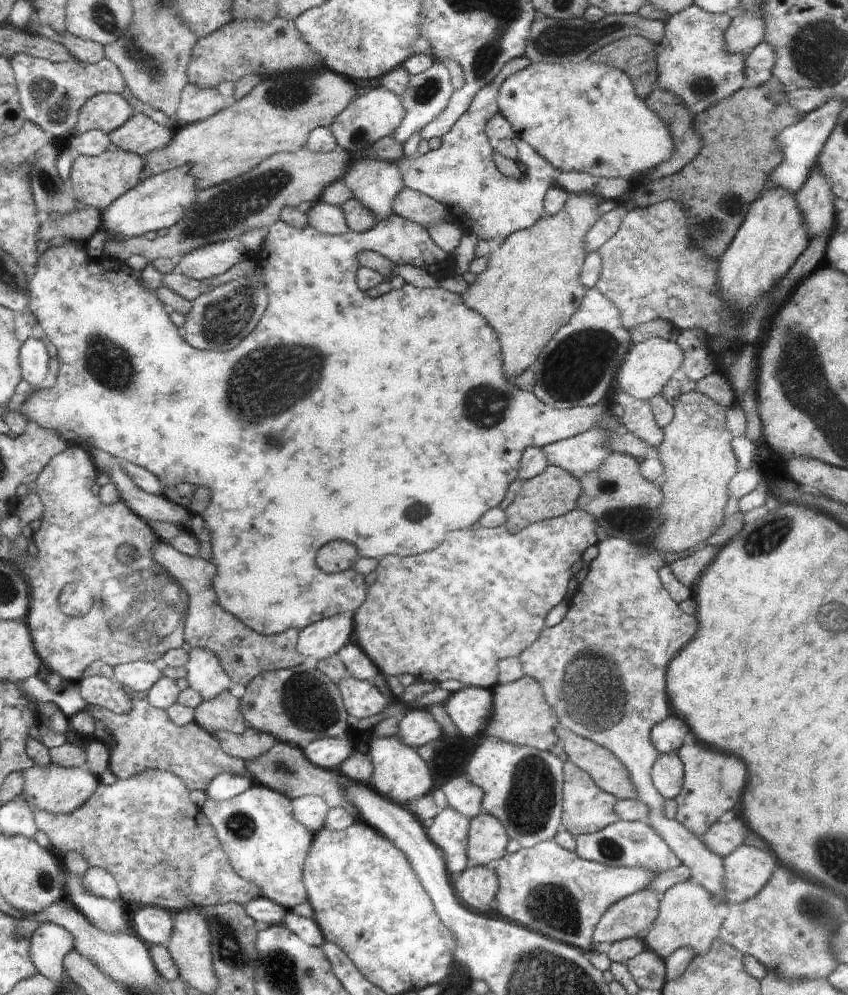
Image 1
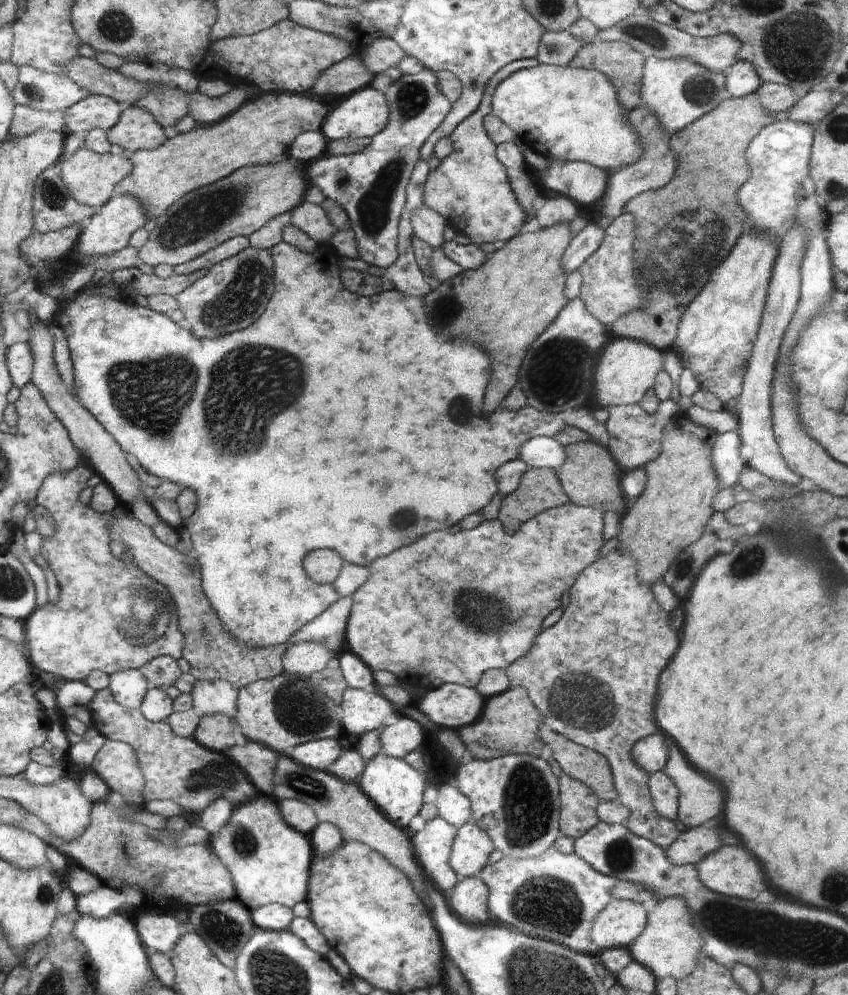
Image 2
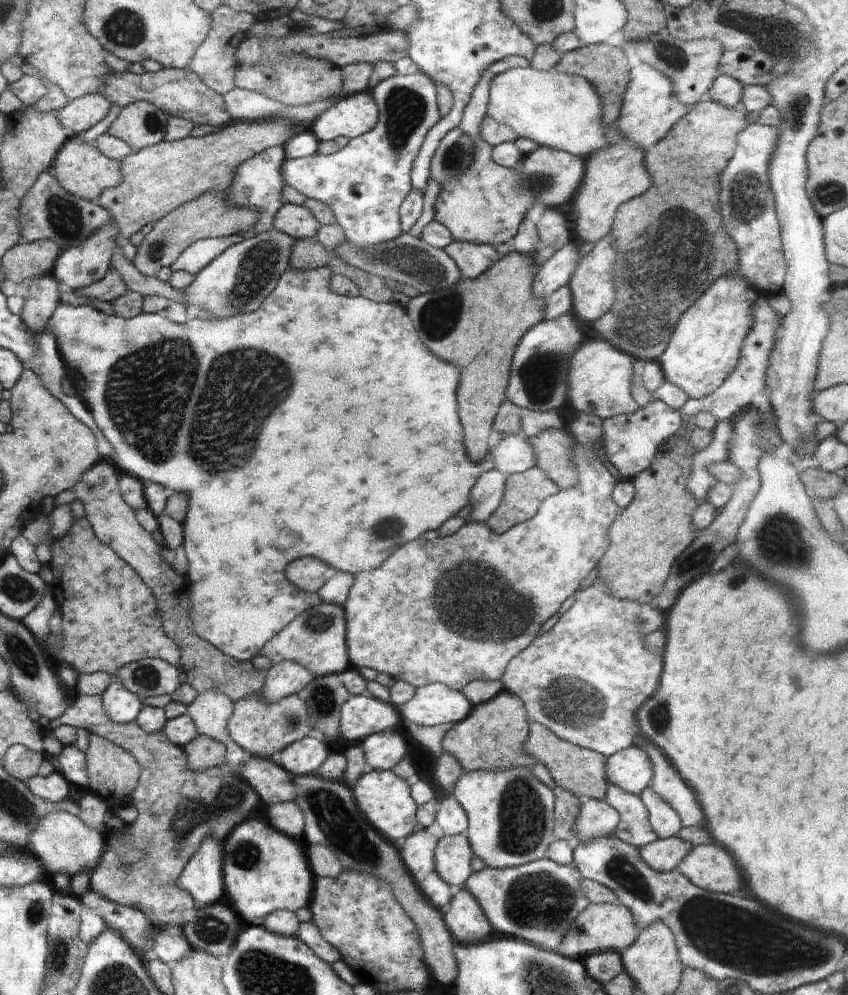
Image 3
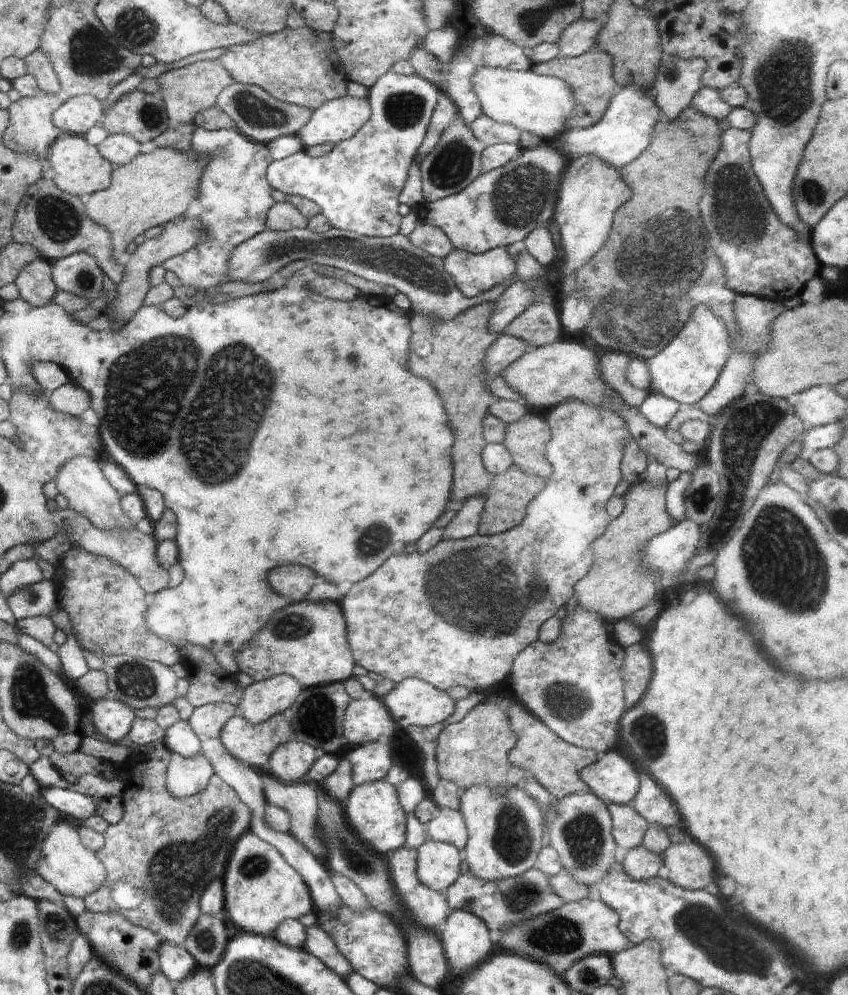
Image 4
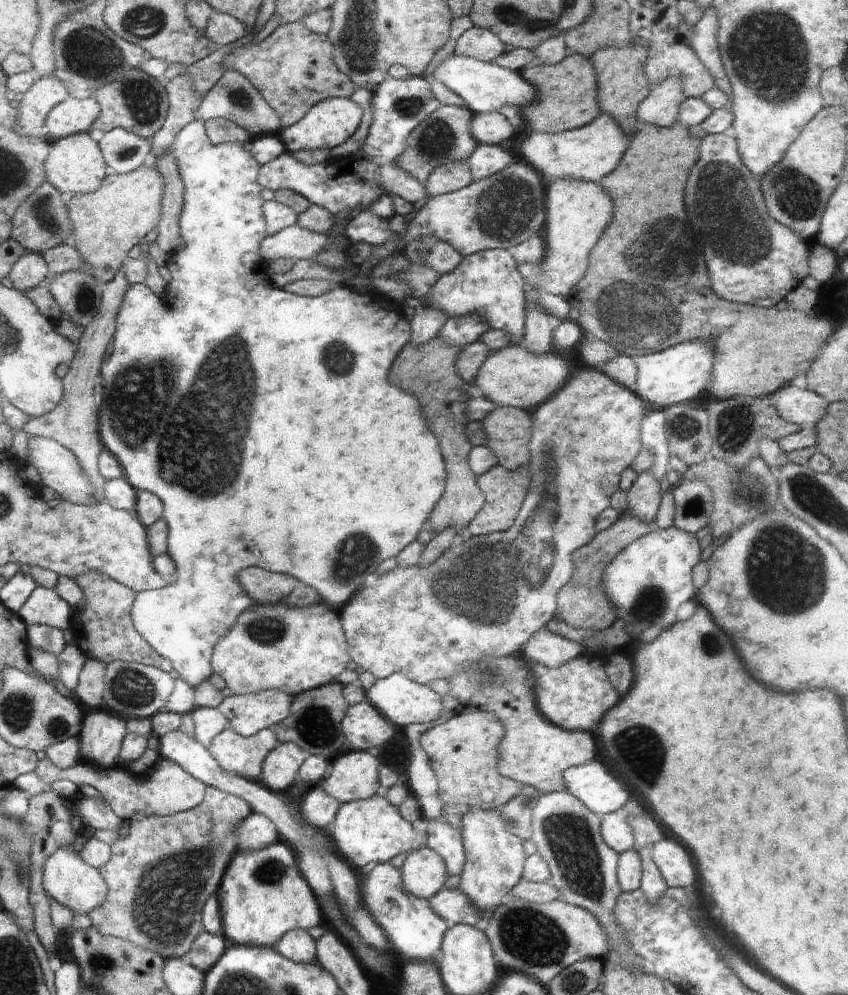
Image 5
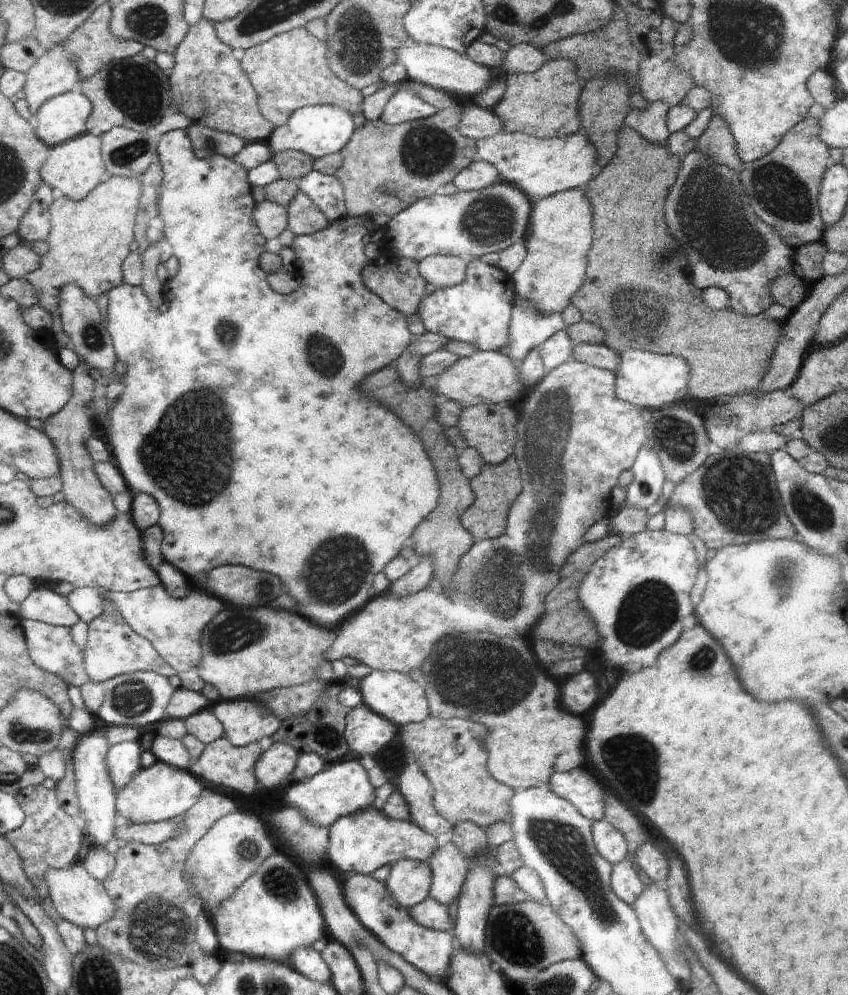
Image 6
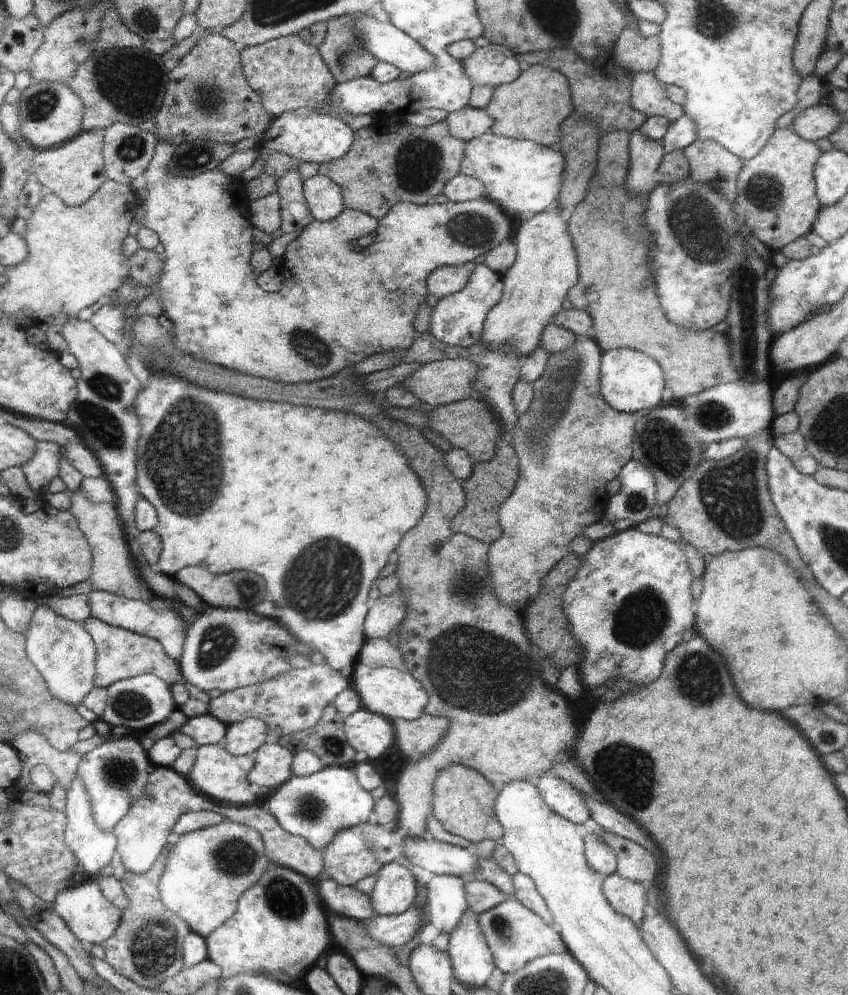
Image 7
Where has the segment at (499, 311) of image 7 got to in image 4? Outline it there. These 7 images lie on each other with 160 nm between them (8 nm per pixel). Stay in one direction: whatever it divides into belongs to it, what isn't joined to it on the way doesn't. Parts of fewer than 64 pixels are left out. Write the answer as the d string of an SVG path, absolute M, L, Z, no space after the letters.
M592 153L576 157L568 166L570 168L562 174L560 198L554 210L554 220L560 230L565 254L563 279L577 272L602 248L610 234L614 212L632 196L632 188L623 181L621 170L600 157L594 157Z

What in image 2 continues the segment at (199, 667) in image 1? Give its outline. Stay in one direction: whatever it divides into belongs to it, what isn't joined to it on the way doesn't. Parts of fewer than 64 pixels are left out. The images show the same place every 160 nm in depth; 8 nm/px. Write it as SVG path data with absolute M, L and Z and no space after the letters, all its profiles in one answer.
M196 680L191 692L193 710L201 717L222 713L234 721L238 693L234 685L225 680Z

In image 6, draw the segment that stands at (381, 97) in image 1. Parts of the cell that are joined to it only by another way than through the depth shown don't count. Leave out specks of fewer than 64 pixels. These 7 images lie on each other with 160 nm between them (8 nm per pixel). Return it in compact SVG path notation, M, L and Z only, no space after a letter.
M308 105L295 110L283 125L273 127L266 141L273 154L295 150L316 159L341 151L348 144L355 129L353 114L347 110L336 105Z

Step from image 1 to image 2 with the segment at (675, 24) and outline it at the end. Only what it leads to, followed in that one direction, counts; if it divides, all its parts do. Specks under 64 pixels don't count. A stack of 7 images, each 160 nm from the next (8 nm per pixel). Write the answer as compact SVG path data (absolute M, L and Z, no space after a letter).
M655 54L647 56L641 78L641 102L644 108L657 116L657 121L668 132L682 130L690 122L713 111L722 101L731 97L725 80L727 72L719 73L701 67L699 62L690 57L660 59Z

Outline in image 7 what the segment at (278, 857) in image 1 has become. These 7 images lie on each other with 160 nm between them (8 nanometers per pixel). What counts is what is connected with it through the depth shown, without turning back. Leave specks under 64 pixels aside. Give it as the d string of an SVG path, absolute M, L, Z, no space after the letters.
M269 864L260 880L247 888L236 912L206 937L206 958L218 965L223 979L238 973L264 975L282 970L292 978L306 974L332 940L328 912L311 881L291 868Z

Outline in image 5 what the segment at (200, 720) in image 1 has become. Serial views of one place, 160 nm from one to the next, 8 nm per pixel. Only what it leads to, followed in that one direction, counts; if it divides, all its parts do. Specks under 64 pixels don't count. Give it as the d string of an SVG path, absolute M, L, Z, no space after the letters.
M46 757L40 760L40 766L34 772L42 780L50 783L56 782L56 780L70 780L78 787L86 784L86 786L96 788L101 798L106 799L109 806L114 806L114 808L118 806L117 815L124 821L128 821L134 812L170 816L177 812L190 810L204 800L207 787L203 782L189 775L179 764L169 761L167 758L160 758L155 764L155 770L150 775L134 775L120 765L114 766L114 768L97 767L92 763L84 762L83 759L66 768L54 764Z

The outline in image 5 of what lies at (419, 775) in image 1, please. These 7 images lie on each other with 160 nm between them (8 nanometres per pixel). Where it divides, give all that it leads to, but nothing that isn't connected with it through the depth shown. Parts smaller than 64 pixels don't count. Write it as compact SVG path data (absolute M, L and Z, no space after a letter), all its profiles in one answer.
M384 792L369 799L342 803L336 813L333 830L329 832L336 852L355 868L367 869L372 863L385 863L398 854L410 853L422 845L422 836L404 820L399 810L386 798Z

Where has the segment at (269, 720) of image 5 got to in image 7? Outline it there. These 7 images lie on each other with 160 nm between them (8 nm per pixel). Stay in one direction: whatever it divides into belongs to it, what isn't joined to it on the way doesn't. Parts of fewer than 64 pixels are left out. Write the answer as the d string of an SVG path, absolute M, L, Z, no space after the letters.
M248 717L227 726L222 744L236 756L251 755L267 742L267 726L257 718Z

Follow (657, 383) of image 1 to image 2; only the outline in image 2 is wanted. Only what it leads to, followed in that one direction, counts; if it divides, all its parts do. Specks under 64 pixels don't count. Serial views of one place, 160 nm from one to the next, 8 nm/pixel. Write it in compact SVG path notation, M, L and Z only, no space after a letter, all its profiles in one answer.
M632 339L614 340L608 343L601 352L597 362L594 382L594 401L602 408L614 405L633 405L641 402L641 398L652 389L656 375L660 374L666 357L656 347L642 341Z

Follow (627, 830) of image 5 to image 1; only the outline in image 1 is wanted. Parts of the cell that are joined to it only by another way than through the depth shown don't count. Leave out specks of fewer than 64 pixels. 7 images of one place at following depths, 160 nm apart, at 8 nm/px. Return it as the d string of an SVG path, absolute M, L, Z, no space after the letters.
M617 537L598 542L598 548L600 554L590 563L588 576L579 584L580 592L576 590L574 598L569 600L564 620L554 627L544 628L538 640L518 655L522 672L540 684L544 700L556 714L558 723L566 730L604 746L622 762L636 788L636 800L648 806L646 822L656 830L656 834L660 834L660 838L664 838L676 857L691 869L690 879L700 884L710 895L714 894L718 900L722 900L724 905L722 857L708 850L706 844L692 832L688 832L678 820L665 816L664 799L651 780L651 769L659 754L654 742L650 740L650 730L671 715L666 694L666 666L694 638L698 622L694 616L684 614L660 584L659 571L667 562L658 551L650 548L647 552L640 552L636 543Z

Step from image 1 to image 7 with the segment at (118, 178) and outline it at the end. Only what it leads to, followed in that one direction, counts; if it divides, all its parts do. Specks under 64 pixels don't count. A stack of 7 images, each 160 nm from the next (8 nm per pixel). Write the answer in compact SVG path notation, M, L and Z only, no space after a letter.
M84 131L79 137L73 138L71 141L66 141L62 145L57 145L51 149L42 149L35 156L34 167L34 178L42 186L49 188L52 194L63 199L63 202L67 203L67 206L83 205L107 181L106 165L103 162L103 135L100 131Z

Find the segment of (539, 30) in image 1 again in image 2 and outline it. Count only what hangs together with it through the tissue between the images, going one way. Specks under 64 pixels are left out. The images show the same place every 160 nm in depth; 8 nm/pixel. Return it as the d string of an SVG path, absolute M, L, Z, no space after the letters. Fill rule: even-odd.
M642 6L639 12L627 16L616 25L600 29L598 39L604 41L622 41L628 43L634 50L640 51L645 57L655 54L660 59L673 59L678 57L690 57L699 62L701 67L719 73L728 69L739 60L738 53L741 49L741 40L733 37L733 34L724 33L712 37L693 37L691 34L677 28L656 22L648 13L646 6ZM546 29L541 36L537 59L545 65L569 65L584 45L585 42L571 35L569 29L558 32Z

